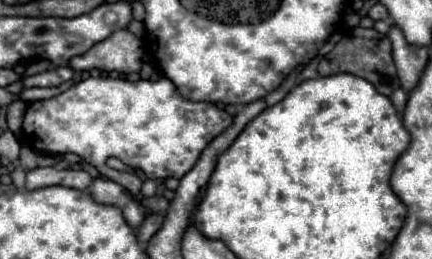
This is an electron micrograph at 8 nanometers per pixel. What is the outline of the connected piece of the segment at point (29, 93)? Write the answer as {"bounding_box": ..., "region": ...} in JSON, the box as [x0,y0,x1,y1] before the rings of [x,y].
{"bounding_box":[20,78,78,102],"region":[[[73,78],[69,82],[65,82],[65,84],[54,88],[24,88],[20,93],[20,98],[25,102],[35,102],[36,100],[43,100],[45,98],[49,99],[53,96],[61,94],[61,92],[64,92],[65,90],[68,90],[71,86],[73,86],[73,84],[76,84],[77,82],[78,80]]]}

